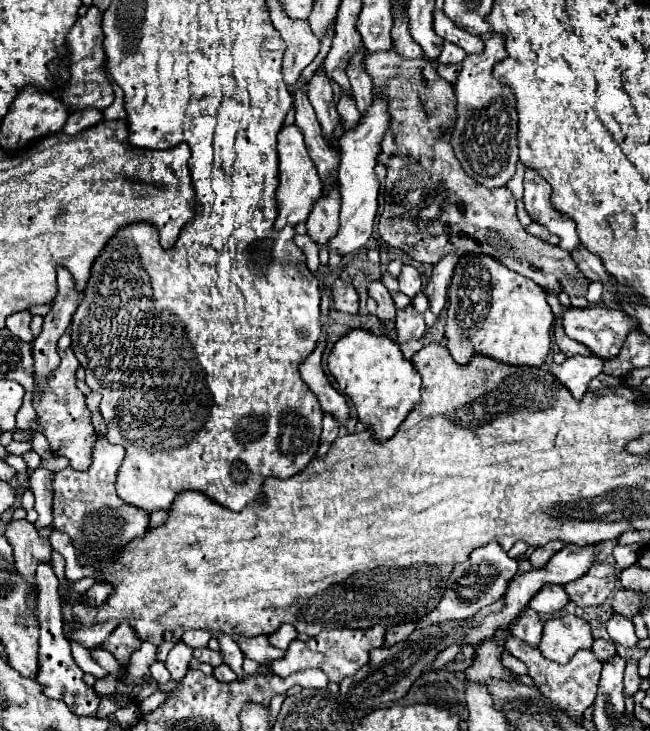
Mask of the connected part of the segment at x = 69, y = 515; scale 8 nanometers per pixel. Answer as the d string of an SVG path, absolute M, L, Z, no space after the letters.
M98 437L92 459L88 471L66 467L54 475L54 527L70 535L80 555L94 561L108 561L118 557L128 543L144 537L148 531L148 513L122 501L114 489L116 473L124 459L122 445L112 445L106 437Z

